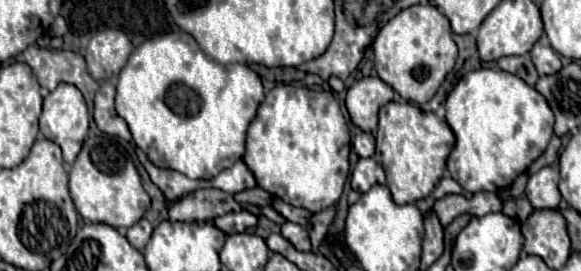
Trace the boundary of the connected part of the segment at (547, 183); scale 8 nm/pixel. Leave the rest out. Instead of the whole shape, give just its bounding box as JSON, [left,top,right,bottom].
[526,167,560,209]

